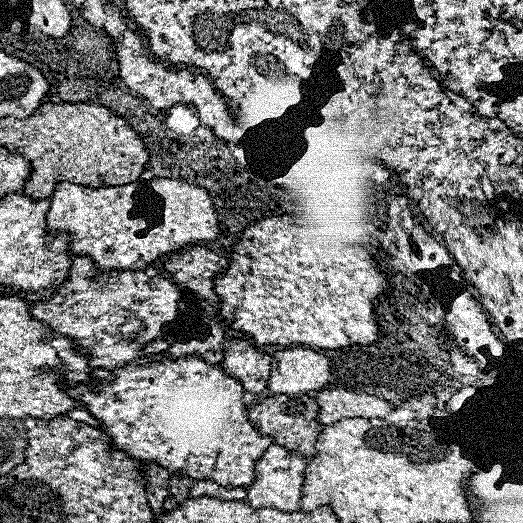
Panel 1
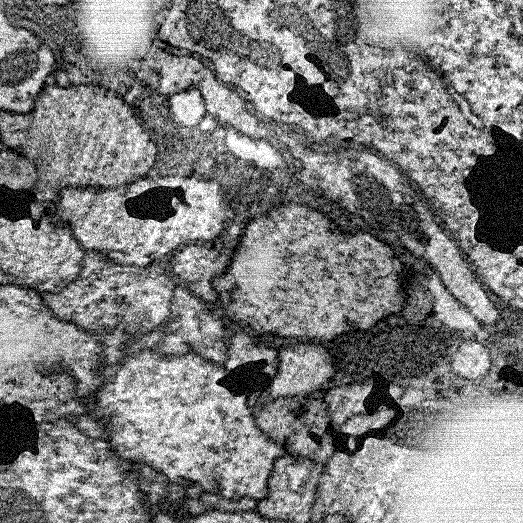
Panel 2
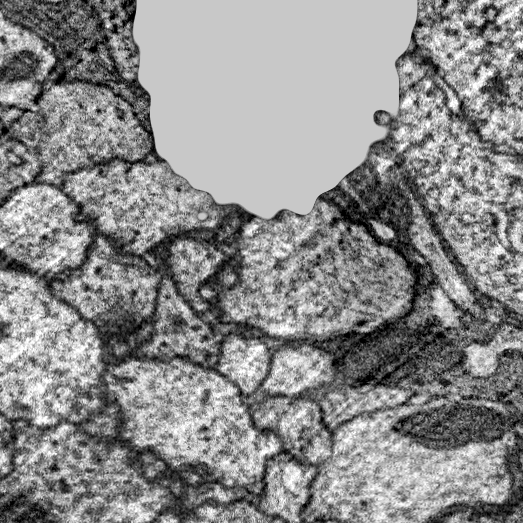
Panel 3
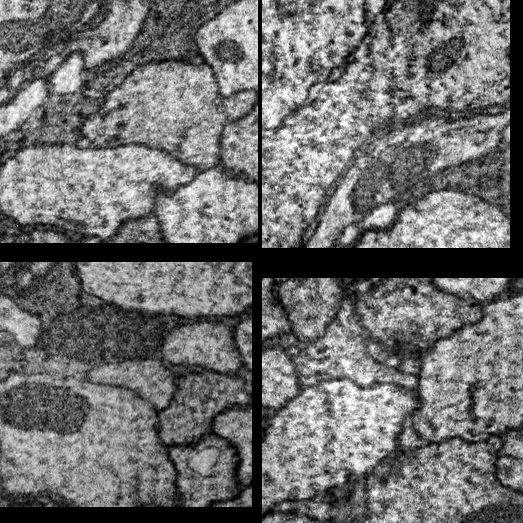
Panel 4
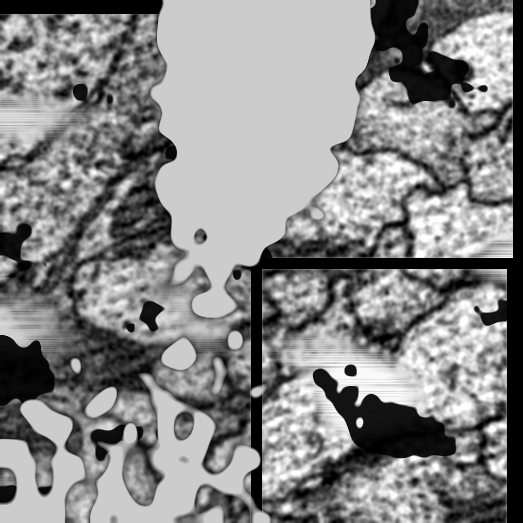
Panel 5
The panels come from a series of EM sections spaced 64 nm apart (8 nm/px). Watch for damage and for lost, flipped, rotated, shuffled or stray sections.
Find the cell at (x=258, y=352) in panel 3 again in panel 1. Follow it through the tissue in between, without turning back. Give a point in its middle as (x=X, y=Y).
(x=239, y=359)

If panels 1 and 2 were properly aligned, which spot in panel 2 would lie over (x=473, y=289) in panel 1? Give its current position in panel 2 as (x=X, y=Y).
(x=468, y=263)

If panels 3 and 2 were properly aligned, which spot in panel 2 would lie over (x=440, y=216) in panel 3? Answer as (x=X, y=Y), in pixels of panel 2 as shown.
(x=458, y=222)

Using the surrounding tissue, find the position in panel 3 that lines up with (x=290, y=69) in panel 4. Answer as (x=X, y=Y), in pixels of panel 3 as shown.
(x=478, y=78)

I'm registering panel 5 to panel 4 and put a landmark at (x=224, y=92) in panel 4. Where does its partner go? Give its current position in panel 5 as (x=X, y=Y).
(x=469, y=111)

